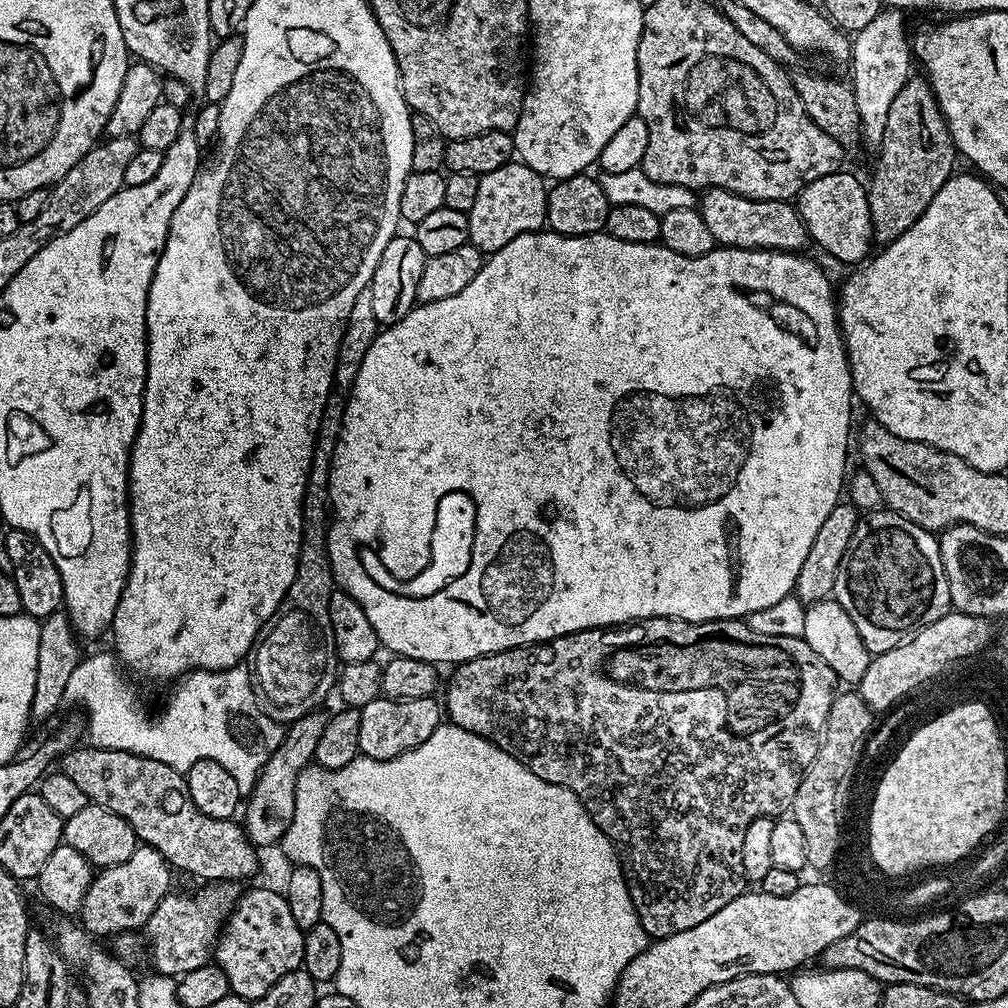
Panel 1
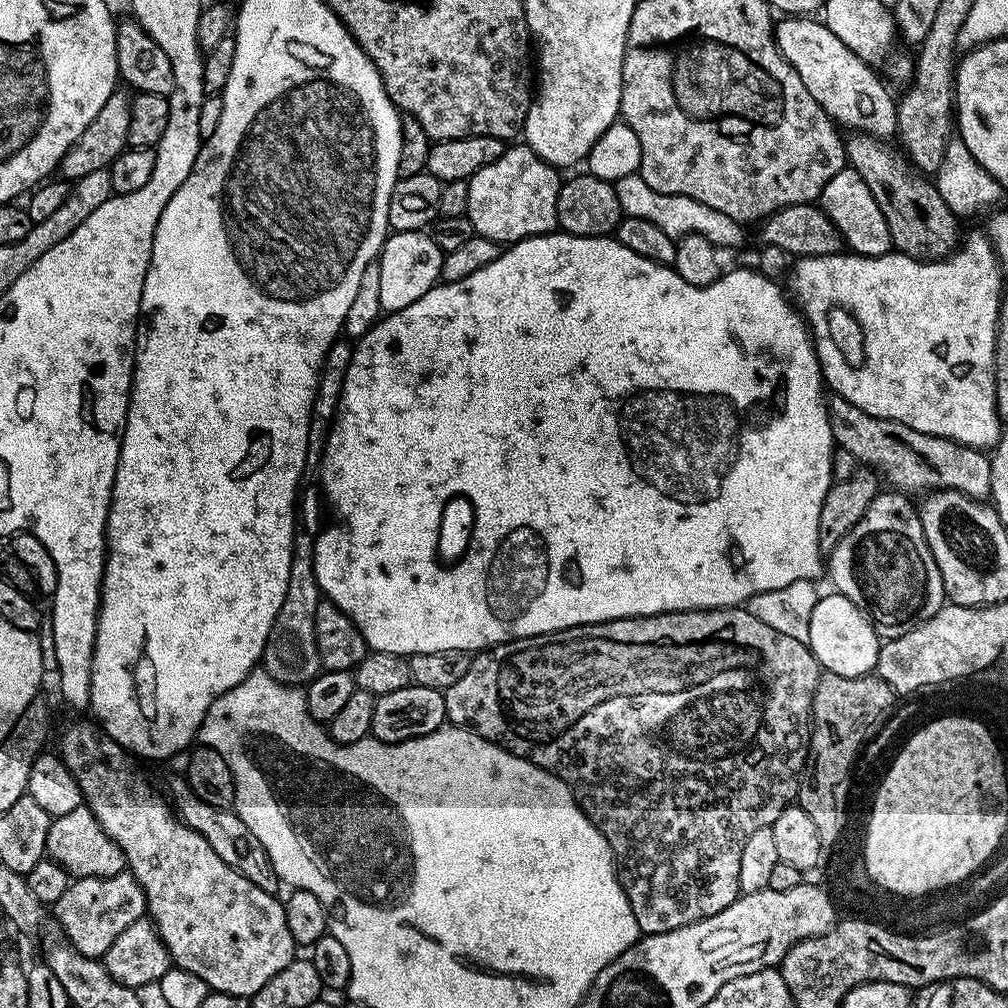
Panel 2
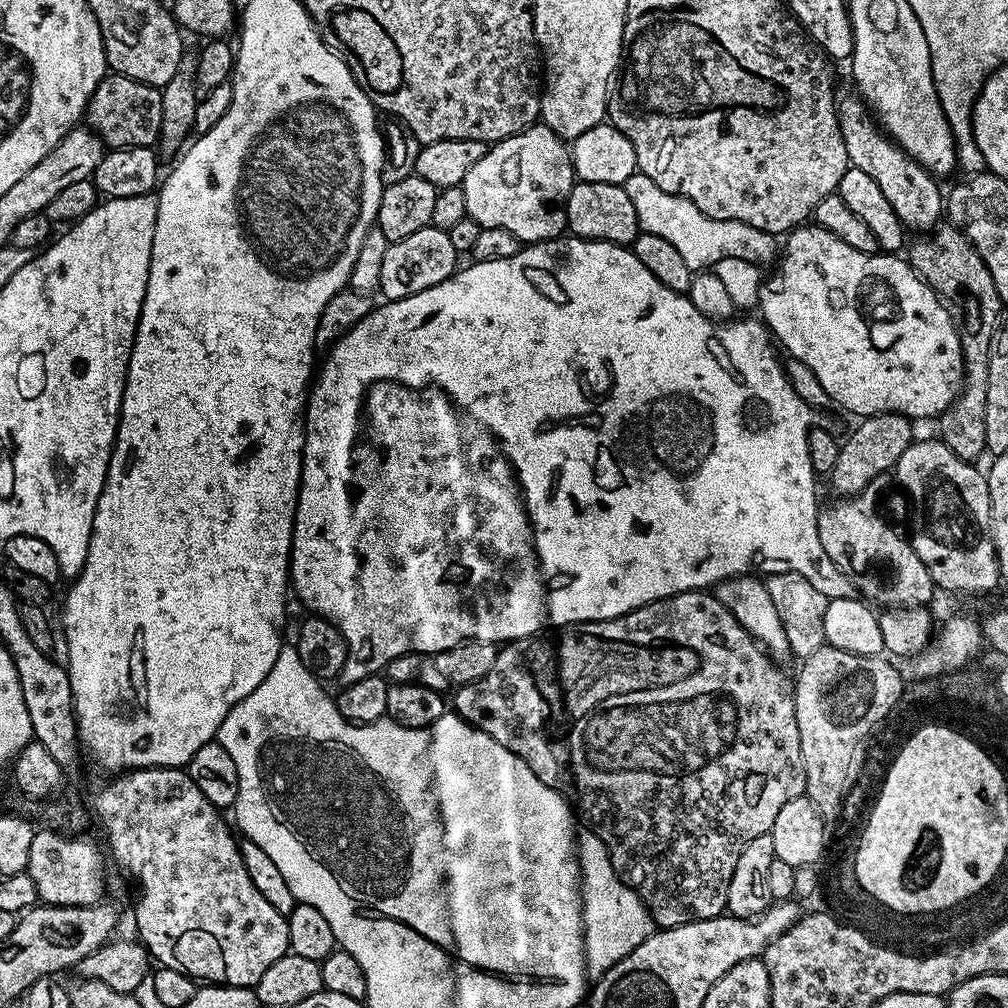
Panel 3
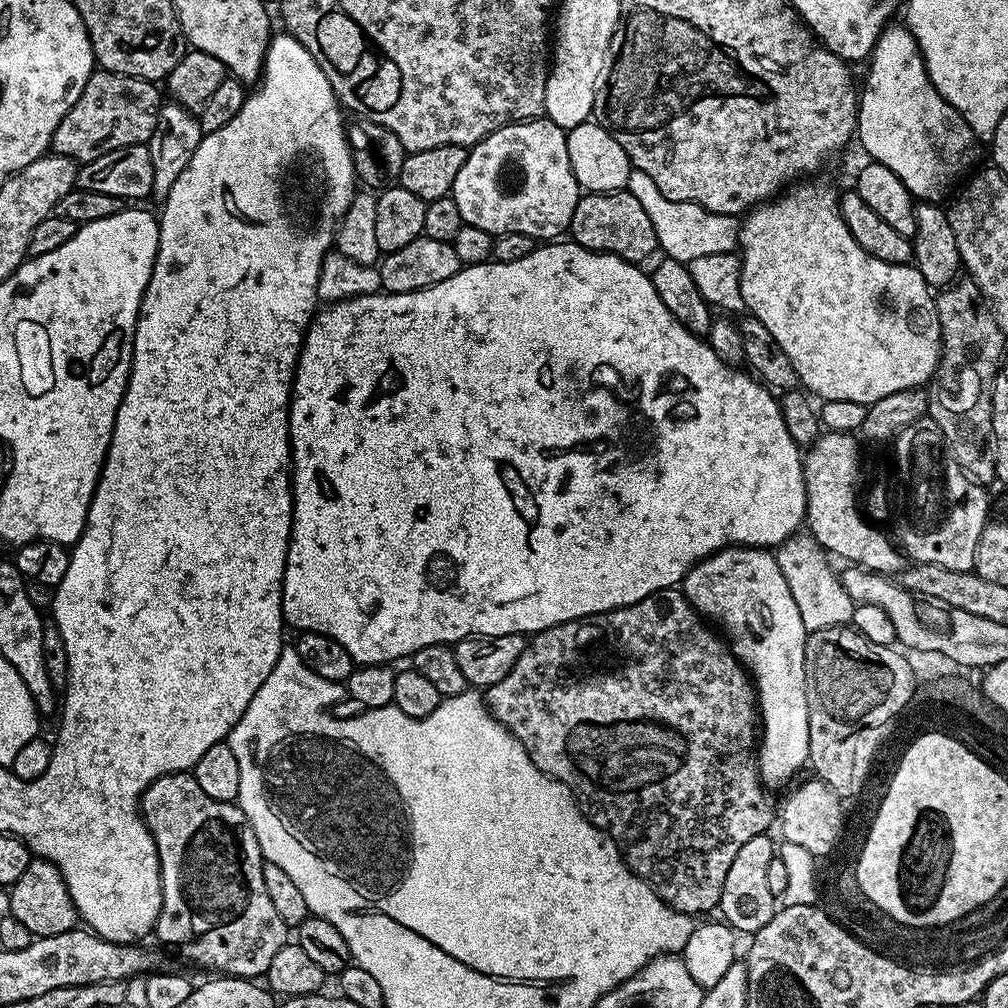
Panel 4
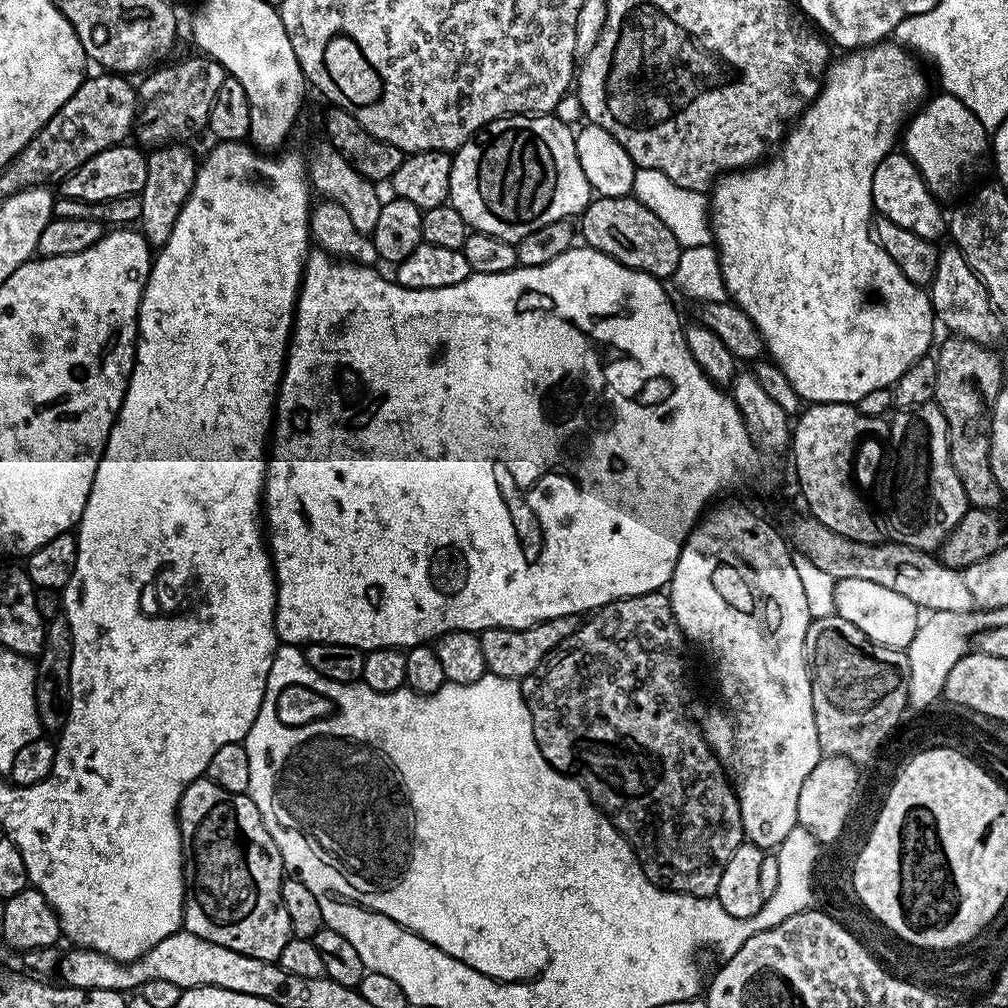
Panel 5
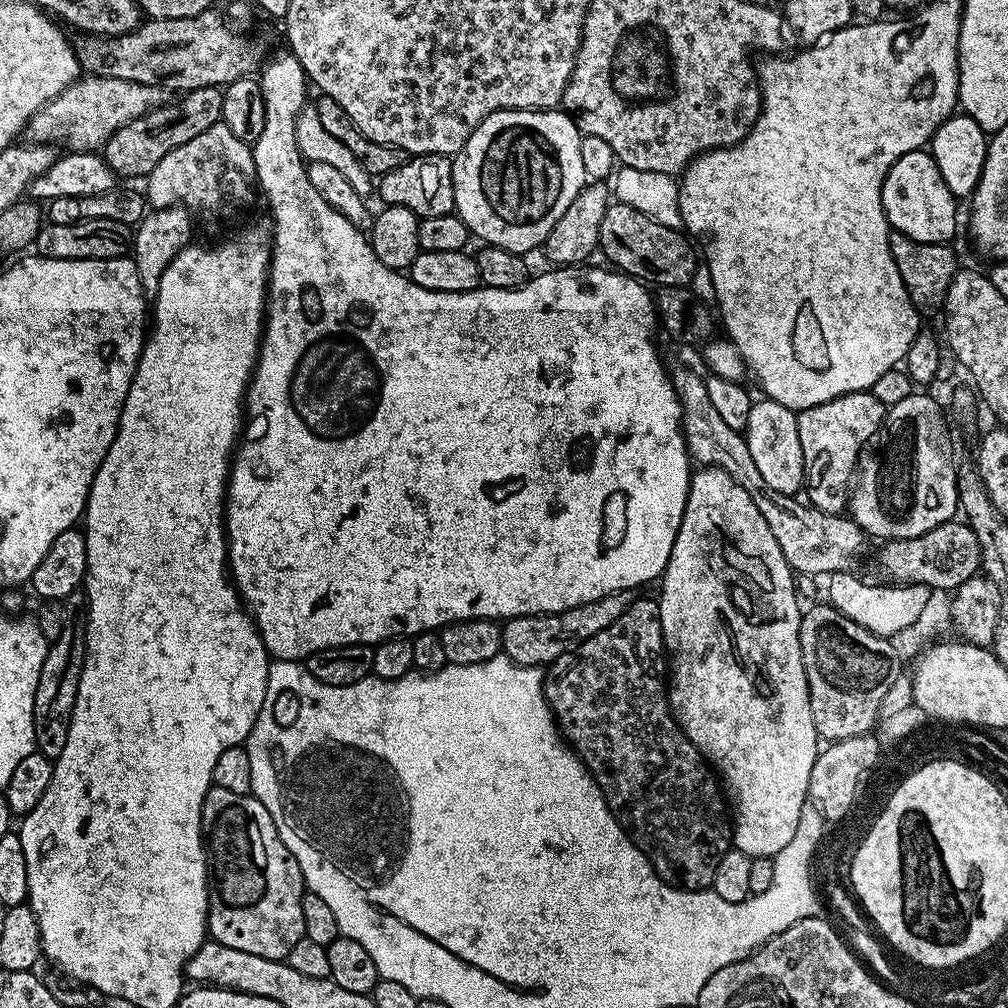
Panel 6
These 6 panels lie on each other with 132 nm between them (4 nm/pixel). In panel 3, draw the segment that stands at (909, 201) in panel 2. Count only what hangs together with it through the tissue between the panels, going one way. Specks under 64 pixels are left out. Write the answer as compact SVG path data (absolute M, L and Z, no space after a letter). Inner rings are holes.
M951 222L941 223L935 230L913 240L916 241L912 249L911 244L907 249L906 259L915 268L917 276L936 291L945 305L954 309L960 330L960 349L964 355L964 386L954 403L940 413L938 436L959 460L976 462L986 452L986 410L989 408L986 390L990 378L988 363L994 355L992 339L996 336L1002 301L994 286L994 278L990 278L986 262L982 262L982 254L974 250L970 238L966 238L966 234Z

